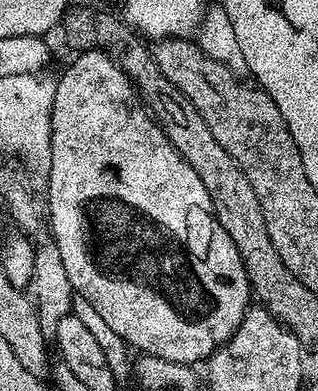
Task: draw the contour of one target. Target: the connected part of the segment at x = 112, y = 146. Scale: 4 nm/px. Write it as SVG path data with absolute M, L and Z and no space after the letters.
M85 50L74 55L76 58L58 75L53 92L53 112L51 113L51 163L45 179L47 185L47 214L51 217L50 241L54 242L57 252L61 252L61 264L69 275L69 284L76 295L79 294L91 305L91 310L116 334L131 346L136 346L139 354L152 354L161 360L184 364L202 363L211 357L218 346L223 346L237 332L241 320L247 315L253 302L251 285L241 264L237 244L229 240L229 232L221 228L215 215L209 192L201 184L201 176L189 168L186 160L173 148L165 132L147 112L146 106L139 101L135 85L125 76L118 66L103 50Z

